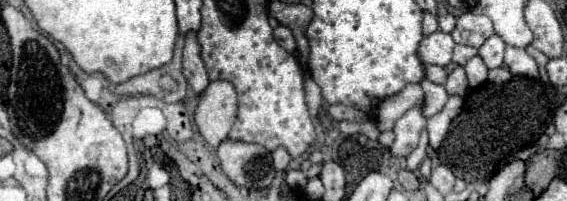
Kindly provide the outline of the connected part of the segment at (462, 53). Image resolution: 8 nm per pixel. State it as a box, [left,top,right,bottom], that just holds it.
[452,45,478,65]

